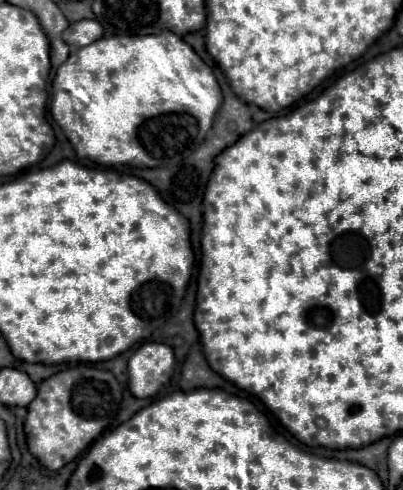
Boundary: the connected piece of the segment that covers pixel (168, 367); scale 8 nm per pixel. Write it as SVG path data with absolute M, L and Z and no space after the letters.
M144 343L128 361L128 383L134 397L152 397L174 371L174 351L164 343Z

